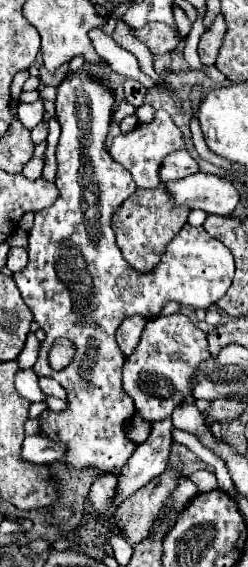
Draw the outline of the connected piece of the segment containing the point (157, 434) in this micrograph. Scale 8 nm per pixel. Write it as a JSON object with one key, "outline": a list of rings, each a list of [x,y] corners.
{"outline":[[[160,420],[152,422],[150,436],[146,442],[138,444],[134,450],[134,456],[126,462],[126,468],[118,474],[118,488],[114,494],[114,506],[120,506],[132,492],[146,486],[154,476],[162,474],[168,464],[168,452],[170,452],[170,430],[172,420]]]}

